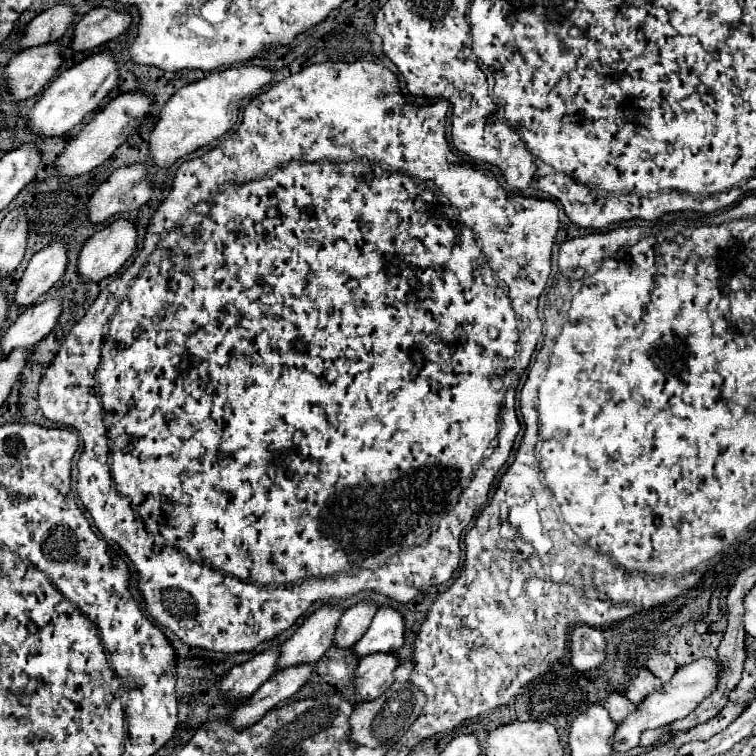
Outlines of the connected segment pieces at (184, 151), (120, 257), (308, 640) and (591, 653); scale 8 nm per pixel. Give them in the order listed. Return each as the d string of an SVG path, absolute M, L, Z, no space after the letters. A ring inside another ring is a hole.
M238 65L224 69L220 73L210 73L208 77L180 87L160 109L156 127L150 133L150 159L160 167L168 169L176 159L198 151L220 139L238 121L240 103L258 95L274 77L274 71L256 65Z
M118 219L96 231L78 253L76 273L84 283L100 283L114 275L136 249L136 225Z
M328 605L312 613L298 627L298 631L282 645L276 671L304 663L316 663L326 653L326 649L330 649L334 641L334 629L340 617L342 611L338 607L328 607Z
M578 625L570 631L570 663L578 671L596 669L604 661L606 641L600 629L590 625Z

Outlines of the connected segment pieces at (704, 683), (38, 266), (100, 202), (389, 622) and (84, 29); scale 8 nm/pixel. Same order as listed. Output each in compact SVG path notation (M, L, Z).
M698 659L690 665L684 665L680 667L674 677L662 685L662 689L658 691L652 691L650 695L646 695L642 699L642 703L636 707L634 713L630 713L622 723L618 723L614 735L612 735L612 749L616 753L620 751L630 751L632 747L636 747L640 743L640 735L648 729L658 729L658 727L664 727L664 725L670 725L678 719L684 719L692 709L696 709L696 705L708 697L714 687L716 687L716 679L718 679L718 673L720 673L720 667L718 667L718 661L716 659Z
M52 241L48 247L32 255L22 279L18 281L14 303L22 309L34 305L38 297L48 293L48 289L64 275L66 261L66 245L62 241Z
M130 165L114 171L90 197L88 221L104 223L116 213L134 211L148 203L152 195L150 177L142 171L142 165Z
M382 607L364 637L352 647L356 657L370 653L394 653L404 643L404 619L400 611Z
M102 7L92 9L76 23L68 47L72 53L84 53L102 47L108 41L122 35L128 29L128 25L130 25L130 15L124 11L112 11Z

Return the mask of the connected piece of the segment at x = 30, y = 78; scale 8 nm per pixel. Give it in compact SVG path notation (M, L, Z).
M58 43L30 47L16 53L2 73L12 101L26 101L28 97L42 93L50 79L58 75L60 63L62 57Z

